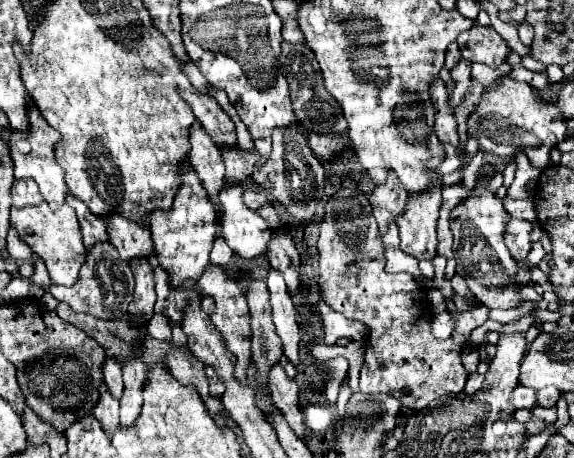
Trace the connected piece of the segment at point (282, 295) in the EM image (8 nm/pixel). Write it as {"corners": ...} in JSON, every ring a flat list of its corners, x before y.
{"corners":[[268,270,266,278,268,290,270,290,270,302,272,302,272,314,276,324,276,334,282,340,282,350,288,362,294,366,300,364,298,360,298,346,300,346,300,326,298,326,298,312,292,302,292,298,286,292,284,278,276,270]]}

